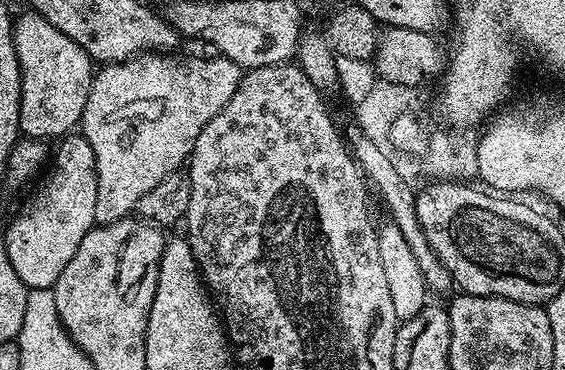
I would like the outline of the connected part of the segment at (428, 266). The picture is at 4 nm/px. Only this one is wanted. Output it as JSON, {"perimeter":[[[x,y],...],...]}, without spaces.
{"perimeter":[[[362,134],[355,136],[354,140],[351,140],[352,155],[358,163],[364,177],[370,183],[372,181],[377,186],[379,194],[383,198],[383,202],[390,214],[388,217],[390,221],[401,230],[401,234],[403,234],[403,237],[407,240],[407,244],[409,244],[409,248],[419,265],[419,269],[424,276],[428,289],[432,293],[443,292],[449,288],[452,289],[453,283],[451,274],[432,252],[432,246],[428,244],[425,234],[421,230],[420,221],[417,220],[416,191],[403,180],[402,176],[394,169],[392,162],[388,160],[387,156],[384,156],[382,151],[374,146],[367,137]]]}

